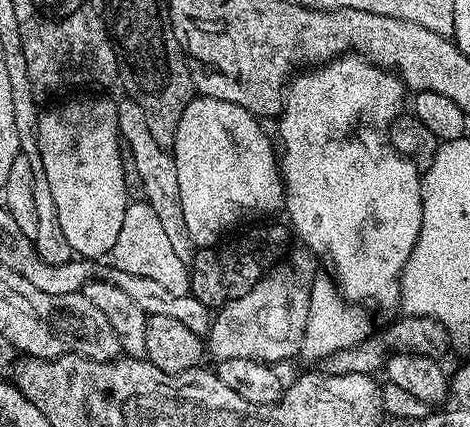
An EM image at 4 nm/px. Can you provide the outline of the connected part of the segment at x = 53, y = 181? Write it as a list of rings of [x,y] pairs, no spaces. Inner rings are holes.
[[[75,96],[72,102],[63,102],[52,110],[44,109],[39,115],[39,127],[37,128],[37,144],[41,148],[41,164],[45,168],[45,180],[49,180],[49,192],[53,192],[53,204],[57,208],[57,216],[61,220],[61,232],[65,232],[65,240],[69,240],[69,248],[80,259],[103,260],[110,255],[113,244],[117,244],[117,236],[121,233],[121,223],[125,221],[125,212],[129,205],[127,198],[127,174],[123,171],[123,158],[119,155],[121,139],[119,137],[119,125],[117,124],[118,105],[107,96]]]

